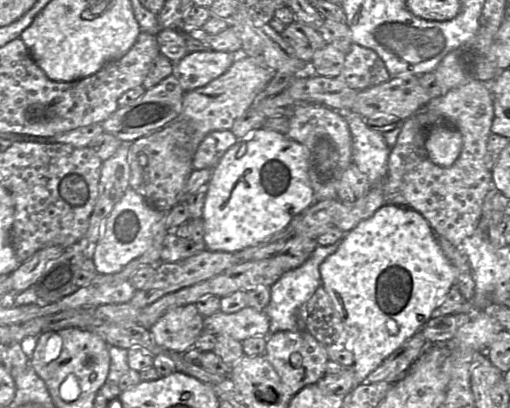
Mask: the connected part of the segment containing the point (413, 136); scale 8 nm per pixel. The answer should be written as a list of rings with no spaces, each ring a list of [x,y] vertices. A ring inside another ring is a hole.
[[[471,78],[464,84],[431,99],[424,107],[402,121],[401,133],[391,149],[385,179],[378,185],[370,186],[368,192],[359,200],[351,204],[344,204],[338,199],[316,200],[305,211],[296,215],[288,224],[294,230],[294,236],[317,239],[318,236],[332,228],[338,228],[348,233],[361,221],[369,218],[376,210],[385,205],[397,205],[418,211],[428,221],[434,233],[459,246],[461,242],[471,236],[480,224],[482,205],[487,193],[493,188],[491,171],[485,165],[486,143],[491,133],[494,115],[492,94],[489,84]],[[441,123],[447,123],[456,128],[462,136],[462,149],[457,160],[450,167],[441,167],[433,163],[425,148],[427,130]]]

